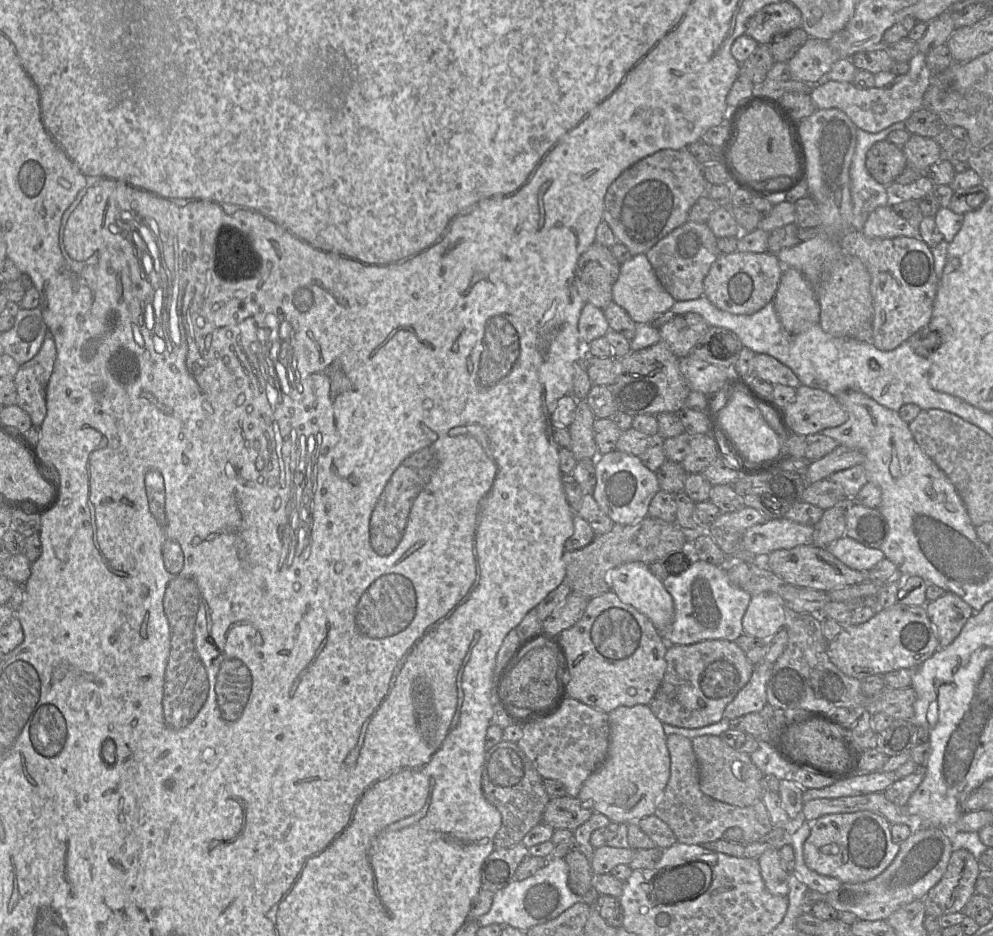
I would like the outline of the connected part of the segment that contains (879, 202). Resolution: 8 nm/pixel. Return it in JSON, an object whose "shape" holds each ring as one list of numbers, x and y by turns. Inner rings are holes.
{"shape":[[897,122,877,133,857,129,856,149,850,167,850,195,852,215,846,220,846,230,851,227,861,231,868,215,878,207,890,206,886,186,878,183,865,167,866,153,877,141,886,140,889,133,905,130,904,122]]}

